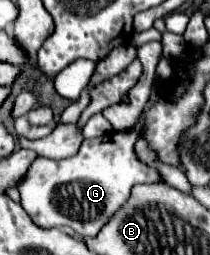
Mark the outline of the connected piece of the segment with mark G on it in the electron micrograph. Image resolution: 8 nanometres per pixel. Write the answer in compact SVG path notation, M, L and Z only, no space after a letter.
M110 133L108 137L84 139L74 157L52 161L36 157L28 169L26 181L20 185L22 207L36 225L42 227L72 227L84 237L94 237L102 225L130 199L130 189L138 183L162 181L160 173L136 157L134 141L138 133Z

